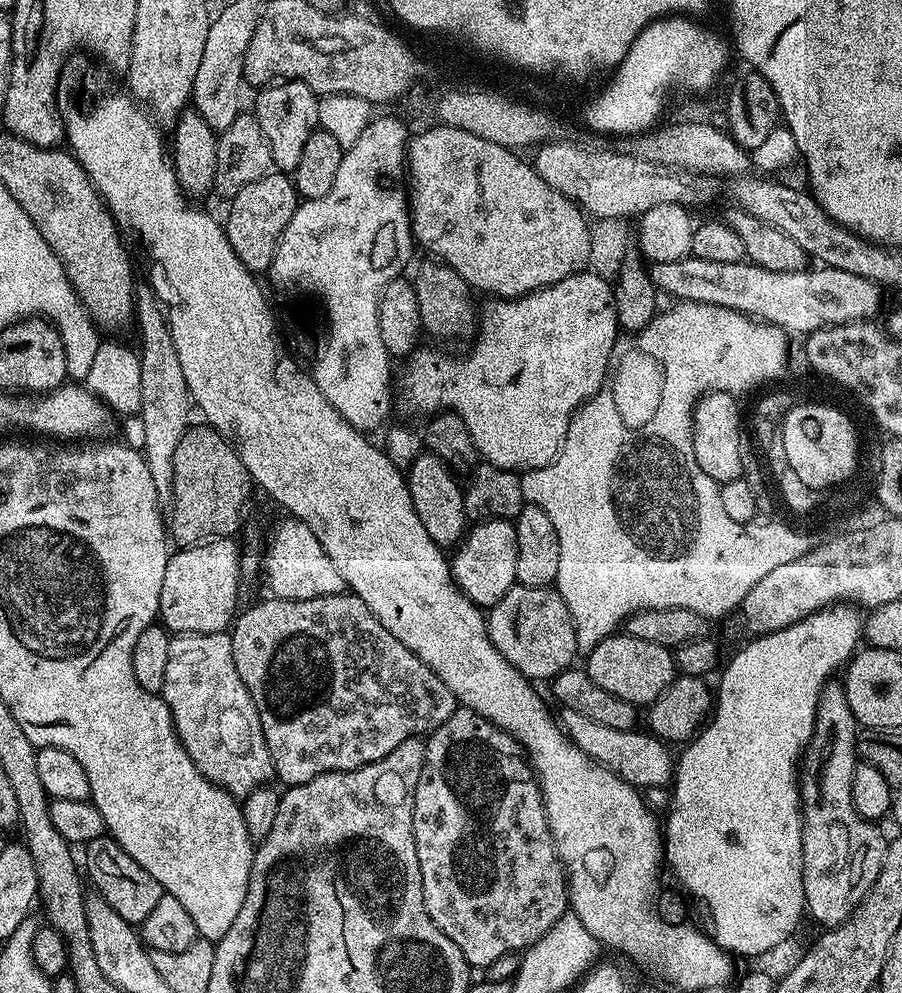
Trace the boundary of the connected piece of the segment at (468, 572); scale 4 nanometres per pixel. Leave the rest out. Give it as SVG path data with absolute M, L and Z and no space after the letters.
M507 519L473 523L453 552L456 553L451 553L450 567L456 587L478 606L497 604L516 584L516 529Z

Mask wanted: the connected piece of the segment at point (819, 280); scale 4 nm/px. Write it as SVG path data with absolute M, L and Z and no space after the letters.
M689 254L683 260L652 264L650 275L655 287L661 293L676 296L672 298L733 308L736 312L783 328L788 334L811 334L830 324L851 324L853 320L867 321L875 317L872 315L880 308L881 285L847 270L814 267L773 270L751 262L710 262Z

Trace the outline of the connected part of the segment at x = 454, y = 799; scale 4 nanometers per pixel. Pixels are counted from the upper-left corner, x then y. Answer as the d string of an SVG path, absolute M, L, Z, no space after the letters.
M463 706L445 716L439 724L427 733L424 740L424 761L416 777L414 787L410 792L412 798L412 833L414 846L418 854L418 866L422 874L422 890L424 891L424 905L430 918L462 950L469 965L473 969L487 969L488 965L502 958L508 953L523 953L542 934L546 934L558 922L558 918L566 915L570 908L568 886L564 865L561 864L556 847L550 834L548 819L544 813L544 794L540 784L536 781L536 773L532 771L531 763L526 759L525 749L508 732L487 720L474 710Z

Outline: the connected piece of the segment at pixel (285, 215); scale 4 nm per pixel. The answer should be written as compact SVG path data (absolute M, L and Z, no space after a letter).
M269 171L268 175L242 186L231 197L228 217L223 217L222 227L234 254L252 273L267 273L272 267L272 259L284 227L296 213L298 193L296 185L285 173Z

